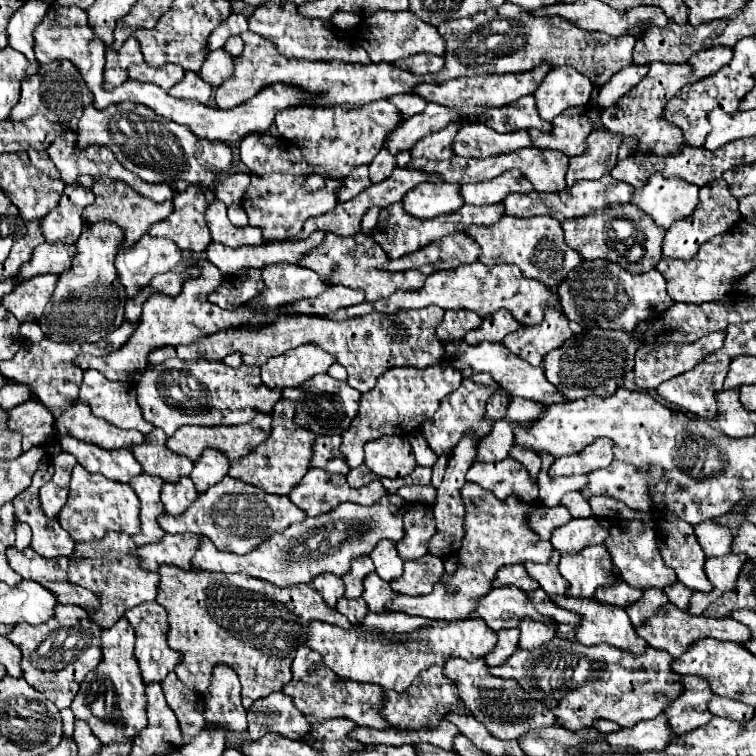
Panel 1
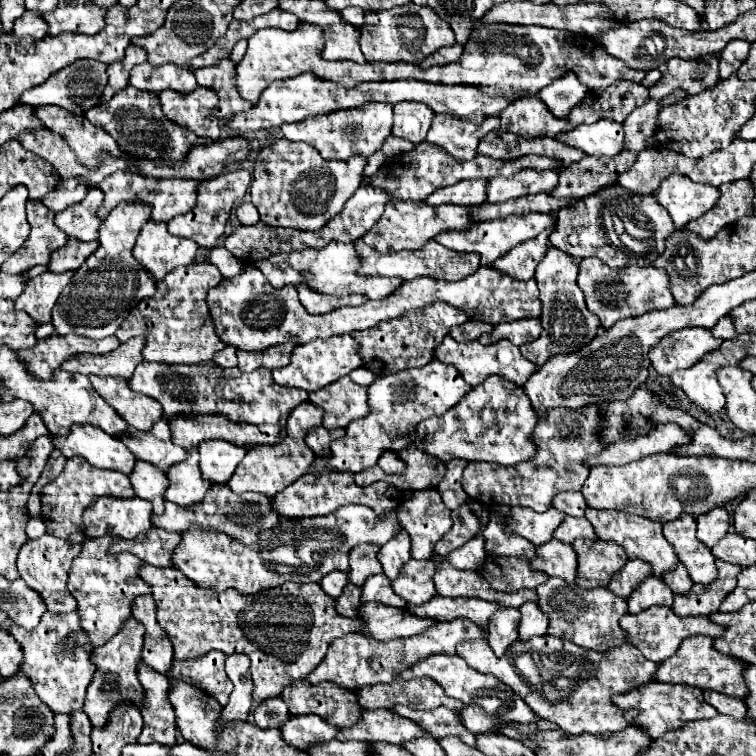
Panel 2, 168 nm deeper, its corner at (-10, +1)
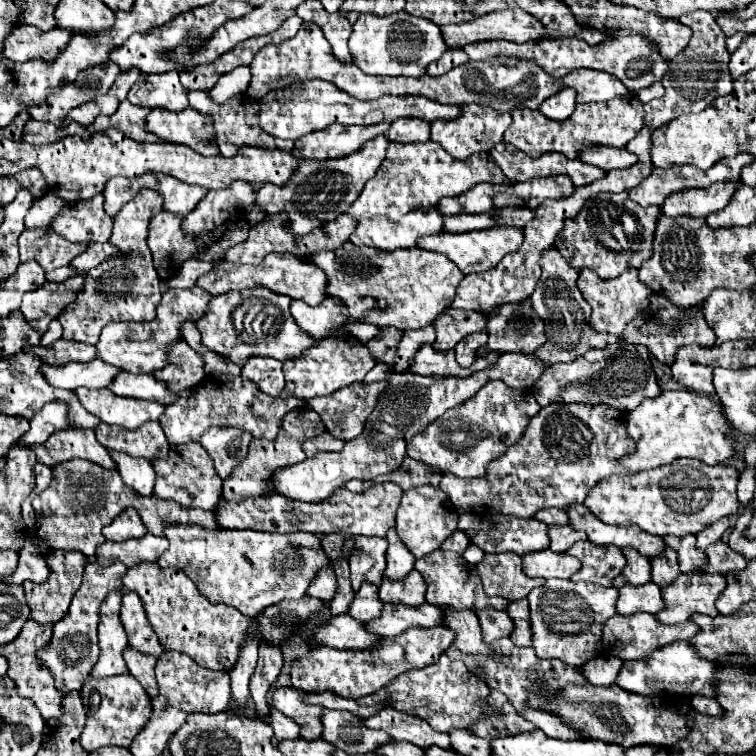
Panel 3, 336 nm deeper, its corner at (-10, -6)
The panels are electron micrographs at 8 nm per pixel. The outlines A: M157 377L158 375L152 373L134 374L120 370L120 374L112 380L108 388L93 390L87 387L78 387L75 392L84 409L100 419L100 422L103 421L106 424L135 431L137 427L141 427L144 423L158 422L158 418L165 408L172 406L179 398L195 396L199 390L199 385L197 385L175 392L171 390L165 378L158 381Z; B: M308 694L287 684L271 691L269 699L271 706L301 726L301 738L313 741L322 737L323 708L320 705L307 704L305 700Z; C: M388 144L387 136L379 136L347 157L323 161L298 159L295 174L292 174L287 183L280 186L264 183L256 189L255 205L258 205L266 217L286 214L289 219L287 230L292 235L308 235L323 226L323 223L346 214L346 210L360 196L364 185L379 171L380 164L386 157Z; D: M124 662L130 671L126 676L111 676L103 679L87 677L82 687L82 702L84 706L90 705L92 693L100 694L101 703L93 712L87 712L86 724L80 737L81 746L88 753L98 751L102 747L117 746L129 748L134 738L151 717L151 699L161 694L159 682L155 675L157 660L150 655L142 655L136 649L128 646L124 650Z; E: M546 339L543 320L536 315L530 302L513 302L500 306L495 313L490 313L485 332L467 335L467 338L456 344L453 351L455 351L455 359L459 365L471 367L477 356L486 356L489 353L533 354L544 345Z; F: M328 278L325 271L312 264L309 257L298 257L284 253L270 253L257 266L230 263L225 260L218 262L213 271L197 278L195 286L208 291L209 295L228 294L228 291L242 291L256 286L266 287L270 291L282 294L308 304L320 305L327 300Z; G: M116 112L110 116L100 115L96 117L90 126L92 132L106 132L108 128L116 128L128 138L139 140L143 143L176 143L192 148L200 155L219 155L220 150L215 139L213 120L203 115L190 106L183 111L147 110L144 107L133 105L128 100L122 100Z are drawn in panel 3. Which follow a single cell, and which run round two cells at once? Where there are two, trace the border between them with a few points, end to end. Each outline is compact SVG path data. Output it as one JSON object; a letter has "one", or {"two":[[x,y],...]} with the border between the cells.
{"A":{"two":[[106,388],[109,388],[119,396],[156,400],[165,407]]},"B":"one","C":"one","D":{"two":[[128,674],[139,683],[150,699]]},"E":{"two":[[486,332],[487,341],[476,351],[477,355]]},"F":"one","G":{"two":[[150,110],[144,117],[144,128],[160,137],[164,142]]}}

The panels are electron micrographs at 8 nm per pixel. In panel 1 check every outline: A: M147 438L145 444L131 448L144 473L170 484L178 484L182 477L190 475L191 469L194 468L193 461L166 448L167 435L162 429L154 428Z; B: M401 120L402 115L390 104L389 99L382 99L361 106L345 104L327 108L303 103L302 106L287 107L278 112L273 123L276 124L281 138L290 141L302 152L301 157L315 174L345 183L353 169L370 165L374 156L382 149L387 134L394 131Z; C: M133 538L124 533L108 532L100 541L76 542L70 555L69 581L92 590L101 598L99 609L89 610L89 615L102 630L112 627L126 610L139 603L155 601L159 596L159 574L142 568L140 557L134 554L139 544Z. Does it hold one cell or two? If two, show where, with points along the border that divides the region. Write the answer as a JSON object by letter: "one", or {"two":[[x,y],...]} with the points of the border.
{"A":"one","B":"one","C":"one"}

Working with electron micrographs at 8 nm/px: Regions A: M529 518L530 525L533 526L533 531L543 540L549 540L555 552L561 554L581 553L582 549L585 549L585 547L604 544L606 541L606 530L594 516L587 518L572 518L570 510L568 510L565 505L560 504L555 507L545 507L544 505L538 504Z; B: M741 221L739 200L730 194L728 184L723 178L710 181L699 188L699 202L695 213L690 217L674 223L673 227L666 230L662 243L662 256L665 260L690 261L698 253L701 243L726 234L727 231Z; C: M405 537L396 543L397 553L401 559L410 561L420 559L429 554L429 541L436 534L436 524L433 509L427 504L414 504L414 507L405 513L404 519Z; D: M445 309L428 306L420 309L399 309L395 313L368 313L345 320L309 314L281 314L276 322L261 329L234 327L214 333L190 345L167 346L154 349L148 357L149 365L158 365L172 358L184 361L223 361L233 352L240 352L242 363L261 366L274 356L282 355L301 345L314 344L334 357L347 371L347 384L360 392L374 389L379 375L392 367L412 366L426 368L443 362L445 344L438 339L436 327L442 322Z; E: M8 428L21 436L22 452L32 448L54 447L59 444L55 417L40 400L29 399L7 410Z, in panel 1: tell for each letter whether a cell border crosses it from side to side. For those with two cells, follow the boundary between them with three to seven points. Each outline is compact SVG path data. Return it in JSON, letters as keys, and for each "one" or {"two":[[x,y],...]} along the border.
{"A":{"two":[[573,518],[557,526],[550,534],[549,539]]},"B":"one","C":"one","D":"one","E":"one"}

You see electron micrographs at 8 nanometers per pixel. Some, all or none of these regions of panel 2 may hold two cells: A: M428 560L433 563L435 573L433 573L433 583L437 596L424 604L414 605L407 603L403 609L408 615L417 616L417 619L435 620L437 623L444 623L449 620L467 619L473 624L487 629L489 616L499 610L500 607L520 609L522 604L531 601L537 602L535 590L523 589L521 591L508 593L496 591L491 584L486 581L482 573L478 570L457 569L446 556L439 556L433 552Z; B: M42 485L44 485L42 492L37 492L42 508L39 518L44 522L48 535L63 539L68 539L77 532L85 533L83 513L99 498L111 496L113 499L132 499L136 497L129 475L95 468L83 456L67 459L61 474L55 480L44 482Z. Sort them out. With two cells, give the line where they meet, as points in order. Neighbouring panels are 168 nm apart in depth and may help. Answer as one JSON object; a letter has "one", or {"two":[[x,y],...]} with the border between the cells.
{"A":{"two":[[437,596],[474,596],[497,603],[500,606]]},"B":"one"}

